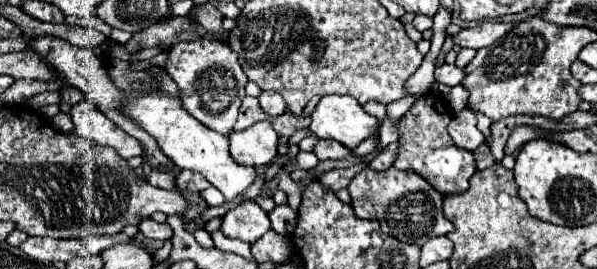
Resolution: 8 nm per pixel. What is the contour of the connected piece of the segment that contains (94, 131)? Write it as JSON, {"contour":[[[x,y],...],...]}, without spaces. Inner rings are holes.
{"contour":[[[83,98],[79,104],[75,104],[71,108],[69,116],[71,116],[71,120],[75,124],[75,132],[79,136],[85,136],[85,138],[95,140],[97,144],[115,148],[125,160],[143,154],[141,144],[137,144],[137,140],[133,136],[129,136],[127,132],[117,128],[91,100]]]}

